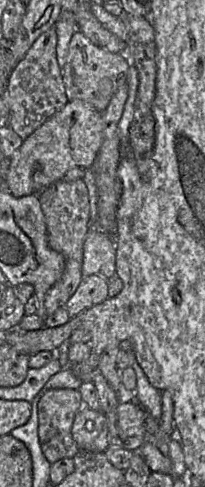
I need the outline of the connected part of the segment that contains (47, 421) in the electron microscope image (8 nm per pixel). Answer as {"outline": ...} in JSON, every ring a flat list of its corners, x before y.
{"outline":[[50,389,39,401,39,442,50,464,63,458,73,458,79,452,71,430,75,416,83,406,78,389]]}

